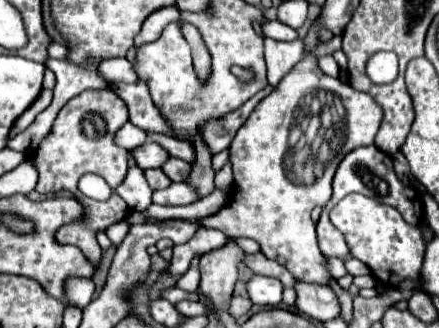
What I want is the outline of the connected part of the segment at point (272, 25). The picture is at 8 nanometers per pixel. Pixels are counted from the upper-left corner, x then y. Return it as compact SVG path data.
M277 20L267 22L267 24L265 24L261 30L263 30L263 34L265 34L267 38L273 38L273 40L291 42L291 40L295 40L295 38L297 38L297 32L295 32L293 28L285 26L285 24L279 24Z

